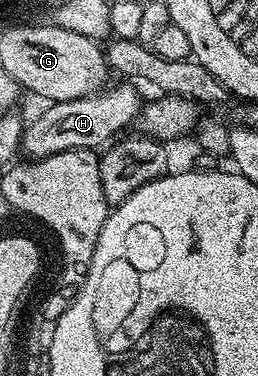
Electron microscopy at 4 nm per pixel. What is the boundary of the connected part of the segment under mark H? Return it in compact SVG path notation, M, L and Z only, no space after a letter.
M129 82L119 83L121 84L117 86L108 85L101 91L83 98L52 103L40 119L22 129L20 147L22 153L25 152L26 157L30 159L41 159L69 149L92 148L95 150L104 147L119 134L117 132L132 121L133 123L136 121L143 107L143 100L140 100L138 92L133 88L135 86Z

